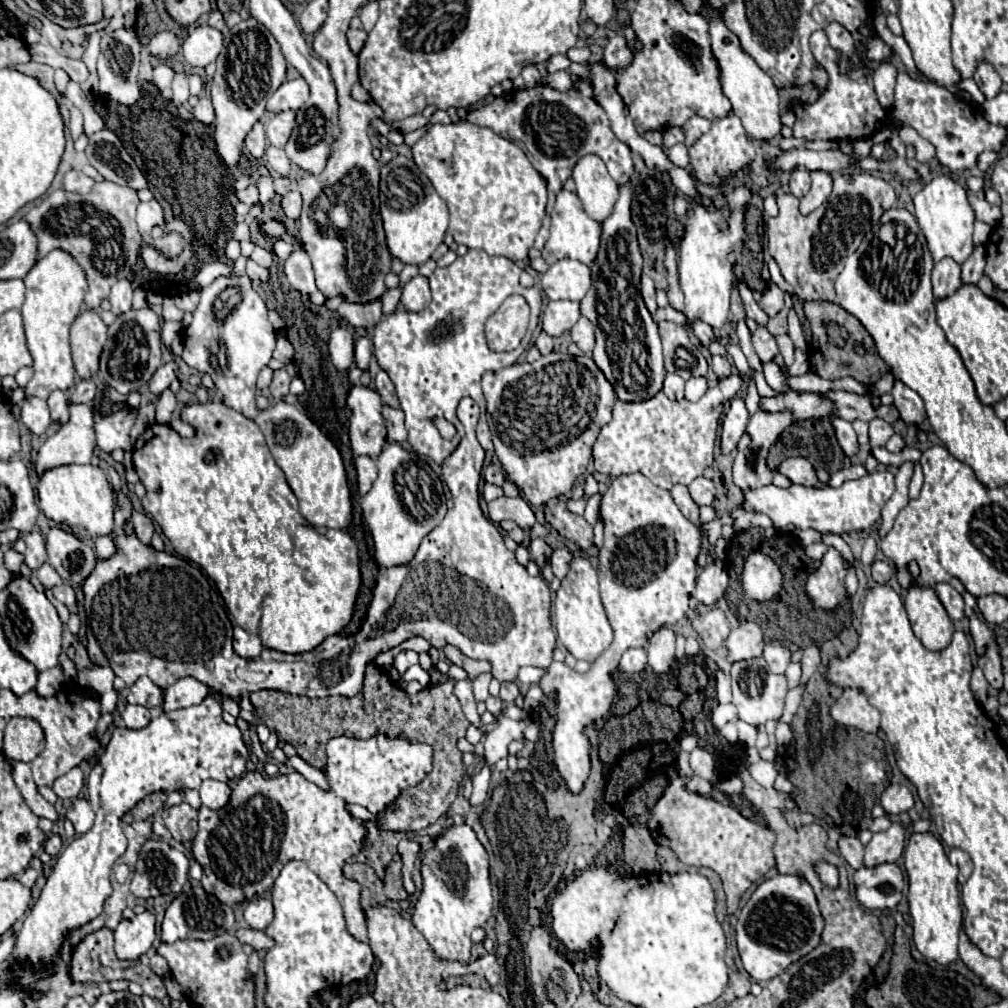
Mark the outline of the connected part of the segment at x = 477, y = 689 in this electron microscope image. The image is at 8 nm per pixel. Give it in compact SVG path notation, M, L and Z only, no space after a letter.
M482 673L482 675L478 675L478 677L472 681L472 683L474 683L474 697L476 697L476 701L486 701L490 679L492 679L492 673Z

